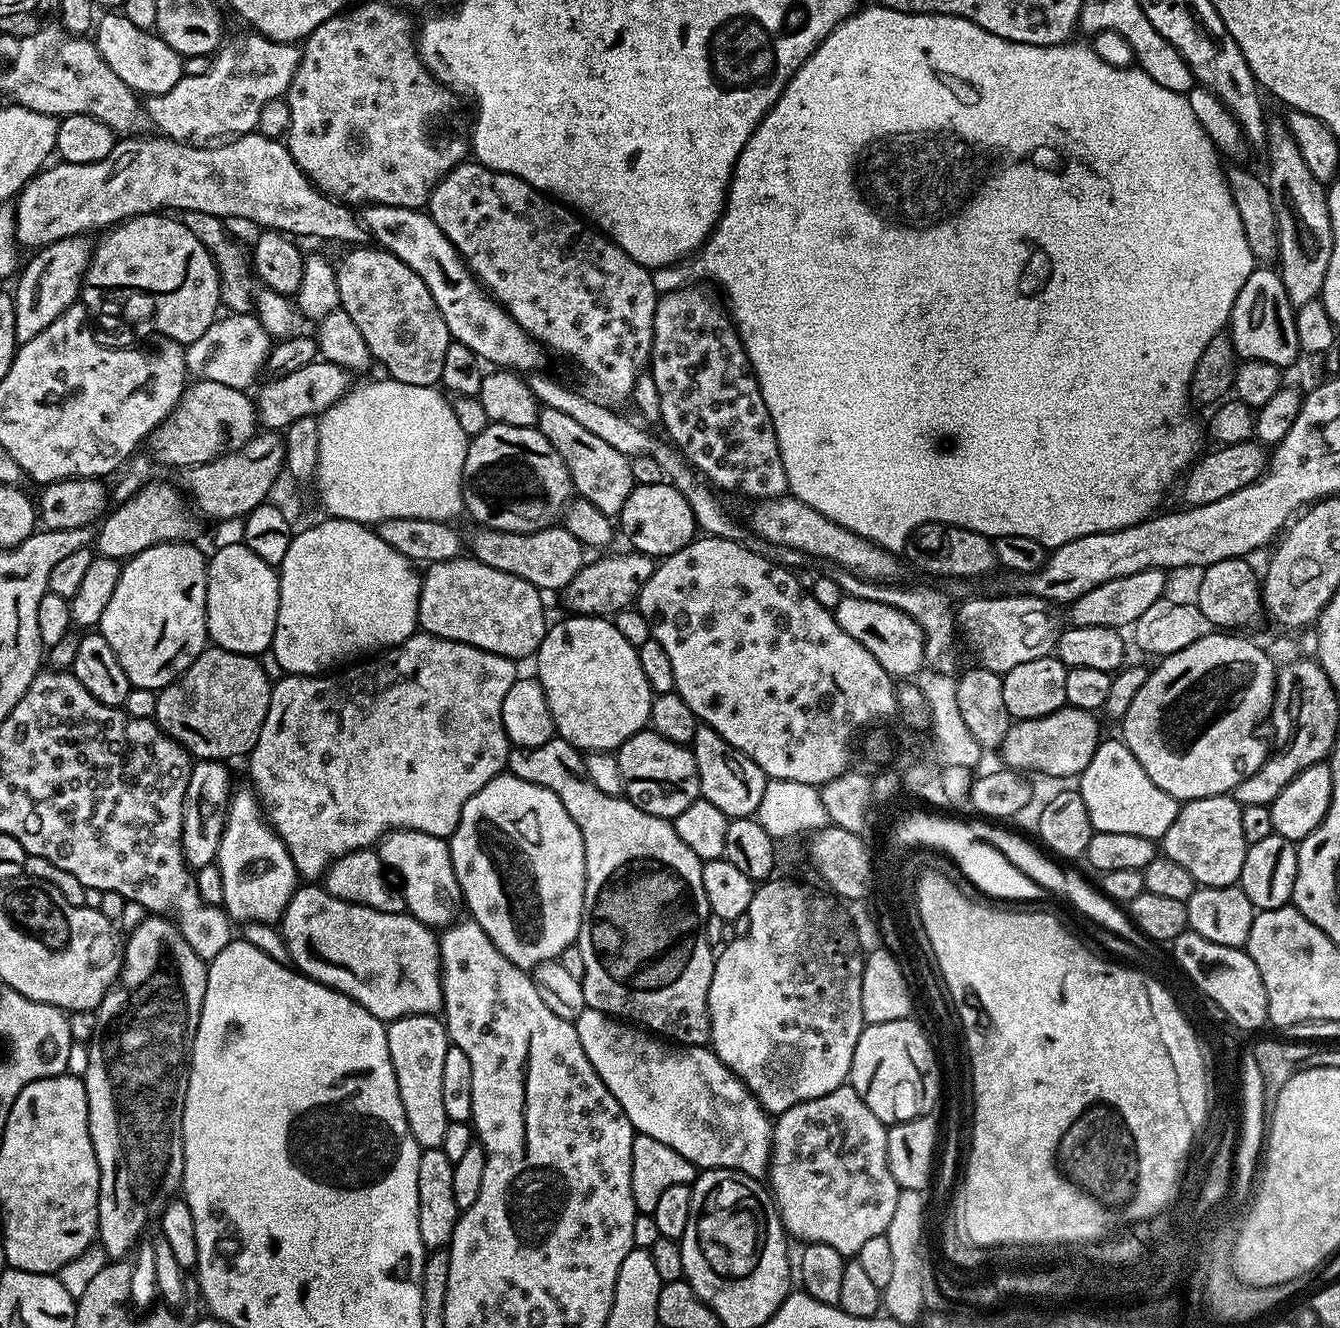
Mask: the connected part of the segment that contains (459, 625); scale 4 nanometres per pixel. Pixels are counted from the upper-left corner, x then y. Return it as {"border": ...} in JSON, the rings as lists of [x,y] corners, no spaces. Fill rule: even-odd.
{"border":[[[464,559],[438,562],[423,569],[416,619],[419,631],[469,644],[508,660],[523,662],[527,656],[535,657],[550,627],[550,620],[544,617],[545,597],[541,589],[526,582],[526,578],[494,570],[494,566],[486,566],[478,559]]]}

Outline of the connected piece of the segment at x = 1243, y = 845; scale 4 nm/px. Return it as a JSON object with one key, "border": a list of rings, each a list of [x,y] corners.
{"border":[[[1231,795],[1207,796],[1197,800],[1181,803],[1178,818],[1174,818],[1174,826],[1166,830],[1162,841],[1163,855],[1169,856],[1182,870],[1186,870],[1196,879],[1197,885],[1205,888],[1214,886],[1230,886],[1236,884],[1242,874],[1242,862],[1246,862],[1249,844],[1242,838],[1241,804],[1232,799]]]}

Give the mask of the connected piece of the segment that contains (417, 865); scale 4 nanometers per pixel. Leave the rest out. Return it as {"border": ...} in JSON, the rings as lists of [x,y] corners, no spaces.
{"border":[[[402,828],[387,833],[379,841],[378,855],[389,869],[392,867],[404,879],[404,908],[424,924],[443,925],[443,920],[452,912],[452,899],[460,896],[460,884],[452,869],[448,840],[443,836]]]}

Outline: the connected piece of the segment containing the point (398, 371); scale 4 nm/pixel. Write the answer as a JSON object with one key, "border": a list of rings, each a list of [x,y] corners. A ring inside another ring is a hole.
{"border":[[[356,246],[345,252],[335,265],[340,308],[362,330],[373,361],[398,382],[427,388],[439,385],[450,337],[446,318],[426,290],[426,282],[406,262],[379,246]]]}

